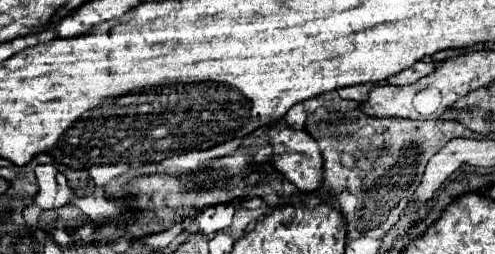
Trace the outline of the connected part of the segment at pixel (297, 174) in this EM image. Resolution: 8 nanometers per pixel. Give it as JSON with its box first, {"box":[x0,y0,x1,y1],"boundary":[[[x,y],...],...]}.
{"box":[269,123,323,193],"boundary":[[[277,123],[269,129],[271,149],[273,149],[273,165],[279,173],[283,173],[299,191],[313,193],[323,185],[323,157],[317,141],[307,131],[295,131],[287,123]]]}

